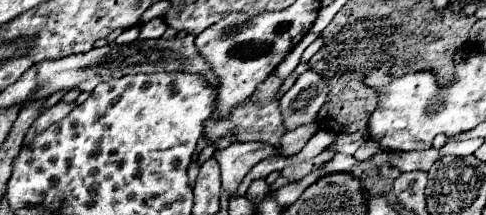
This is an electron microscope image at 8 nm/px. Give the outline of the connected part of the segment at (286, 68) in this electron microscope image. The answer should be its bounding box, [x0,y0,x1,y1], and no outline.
[275,31,318,80]

